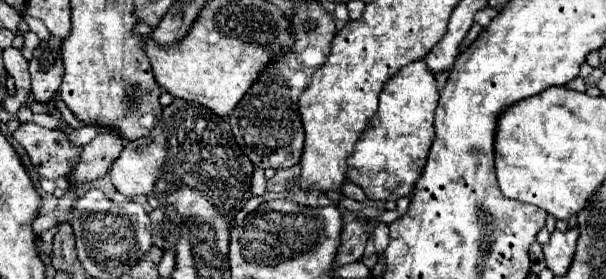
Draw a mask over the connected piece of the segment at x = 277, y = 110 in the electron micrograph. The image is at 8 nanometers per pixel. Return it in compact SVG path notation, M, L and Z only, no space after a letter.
M294 48L290 54L284 52L284 56L280 56L274 64L270 64L268 70L240 100L236 110L230 114L228 124L232 128L236 144L258 168L282 170L296 166L300 162L304 148L304 130L298 116L296 100L308 86L308 80L316 68L306 66L298 52L300 52L298 48Z

